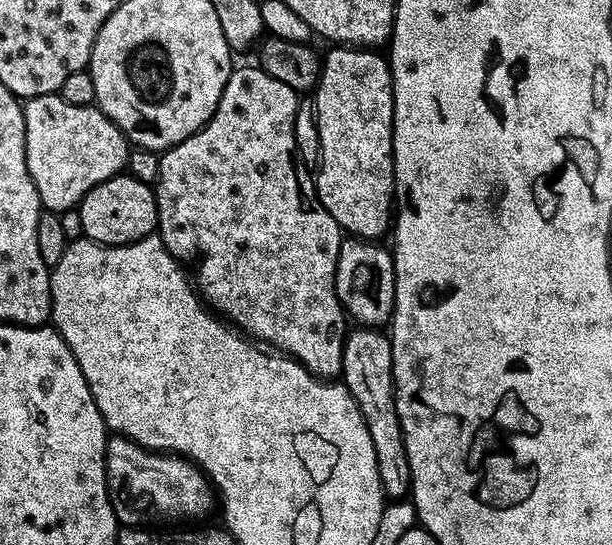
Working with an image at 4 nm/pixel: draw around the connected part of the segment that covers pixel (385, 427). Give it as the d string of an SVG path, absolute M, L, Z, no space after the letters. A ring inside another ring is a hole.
M359 326L352 329L343 339L341 381L353 396L353 400L369 428L369 436L373 436L373 452L377 452L377 472L381 476L381 488L384 495L391 500L406 499L411 492L411 469L409 468L409 456L405 448L405 436L401 428L401 420L397 416L395 381L393 380L393 348L390 337L382 329Z

